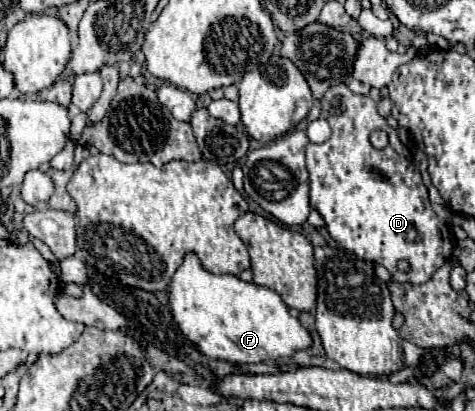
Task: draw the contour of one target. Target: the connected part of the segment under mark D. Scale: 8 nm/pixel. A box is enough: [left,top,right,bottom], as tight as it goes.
[306,83,454,283]

